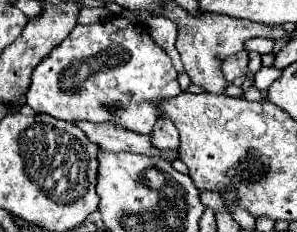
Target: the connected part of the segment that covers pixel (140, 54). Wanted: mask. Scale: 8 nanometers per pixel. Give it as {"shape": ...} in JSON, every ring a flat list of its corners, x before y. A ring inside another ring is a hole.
{"shape":[[114,16,104,22,74,26,70,36,62,44,58,44,56,50,52,50,32,72,32,84,26,94,26,104,34,112,46,112,58,120,112,124,138,134,150,134,160,116,158,104,182,92,176,76,178,72,174,70,168,54,152,42,146,26,132,26,130,22,124,22,122,16]]}

